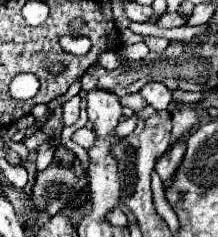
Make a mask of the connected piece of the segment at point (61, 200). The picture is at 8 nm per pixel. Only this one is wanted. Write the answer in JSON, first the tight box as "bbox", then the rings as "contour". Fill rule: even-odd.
{"bbox":[32,161,86,215],"contour":[[[76,161],[74,167],[50,165],[48,169],[36,175],[32,203],[50,215],[56,215],[62,207],[68,205],[72,189],[82,189],[86,185],[86,181],[82,179],[84,169],[80,167],[80,161]]]}

